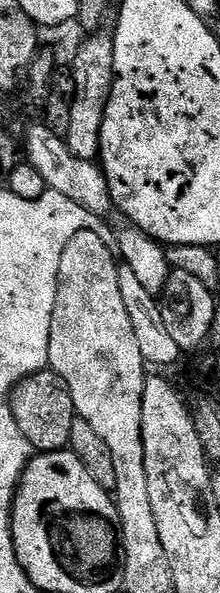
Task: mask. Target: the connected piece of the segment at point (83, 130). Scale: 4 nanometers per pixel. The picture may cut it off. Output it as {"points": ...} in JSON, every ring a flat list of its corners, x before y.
{"points":[[96,31,76,49,72,57,72,106,70,107,70,127,66,138,70,151,78,159,96,161,100,155,100,132,108,95,114,79,114,43,111,32]]}

